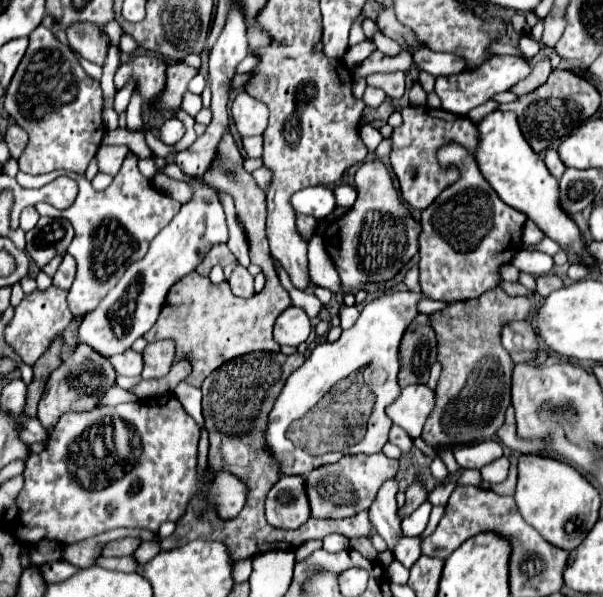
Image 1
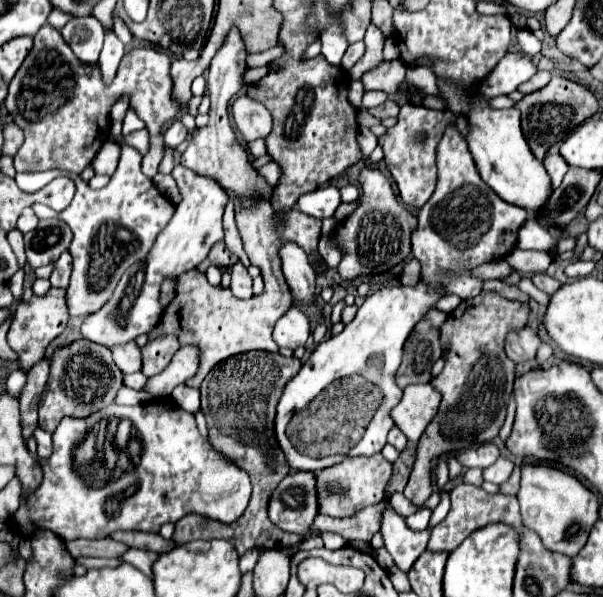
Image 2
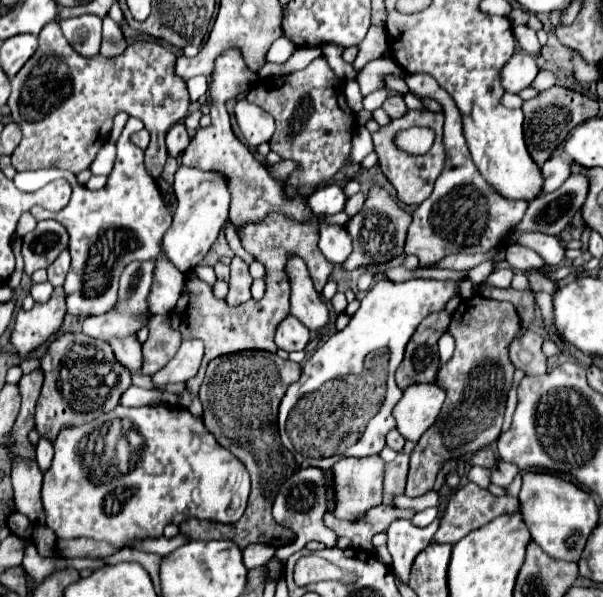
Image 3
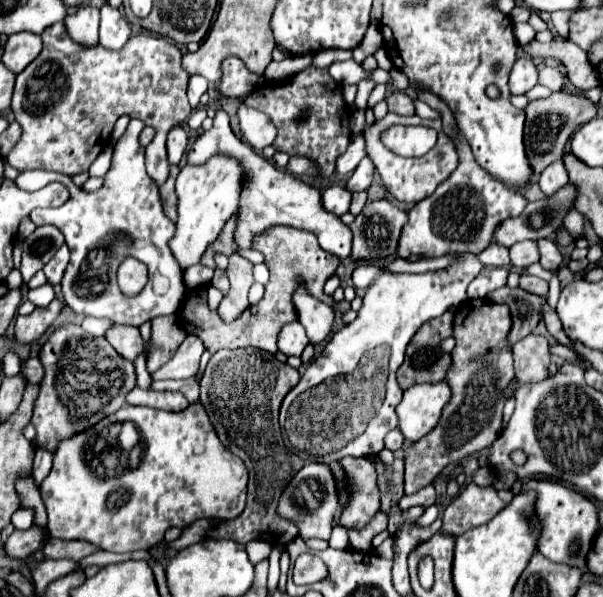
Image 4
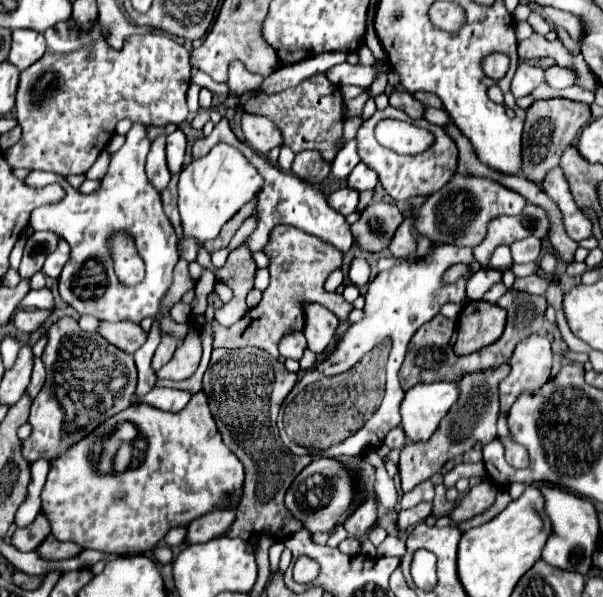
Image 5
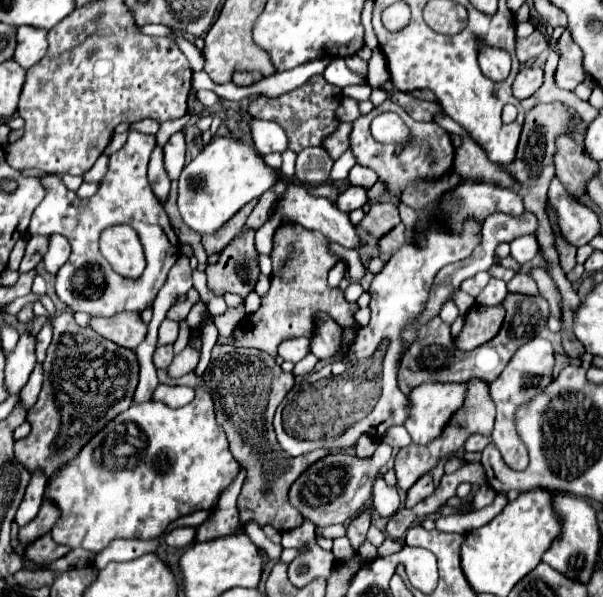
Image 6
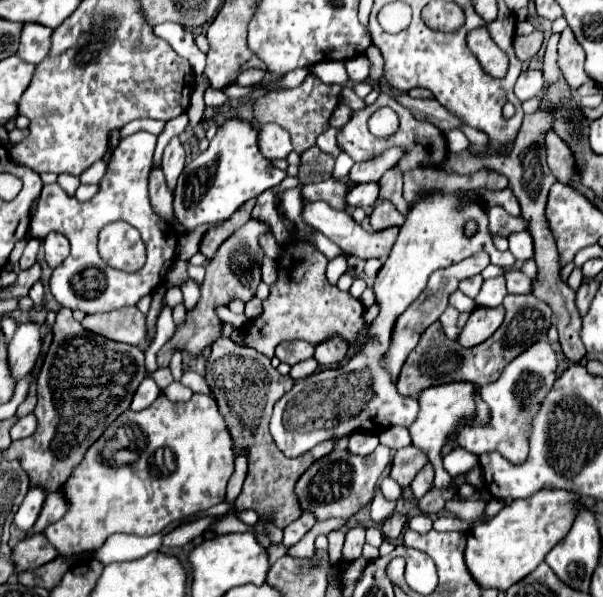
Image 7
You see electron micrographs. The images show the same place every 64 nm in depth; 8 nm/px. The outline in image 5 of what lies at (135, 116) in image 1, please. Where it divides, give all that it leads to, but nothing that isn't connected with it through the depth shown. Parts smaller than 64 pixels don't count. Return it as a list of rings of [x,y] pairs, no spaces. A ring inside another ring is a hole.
[[[138,122],[132,124],[132,128],[126,134],[124,146],[112,154],[110,168],[102,178],[102,186],[92,194],[82,194],[80,190],[72,188],[64,176],[54,172],[34,170],[26,176],[26,180],[42,184],[58,182],[66,190],[66,198],[62,202],[36,208],[30,216],[30,224],[34,230],[52,230],[70,244],[70,262],[64,266],[58,284],[62,300],[68,306],[72,306],[78,314],[90,314],[98,320],[108,322],[128,320],[140,324],[146,316],[156,318],[160,314],[160,302],[172,286],[172,272],[178,262],[178,238],[162,210],[160,194],[156,192],[156,188],[152,188],[152,182],[146,178],[144,164],[148,150],[150,140],[146,138],[146,126]],[[118,228],[124,228],[134,238],[138,254],[146,264],[146,278],[132,288],[120,284],[120,280],[114,274],[112,256],[108,252],[110,232],[118,232]]]

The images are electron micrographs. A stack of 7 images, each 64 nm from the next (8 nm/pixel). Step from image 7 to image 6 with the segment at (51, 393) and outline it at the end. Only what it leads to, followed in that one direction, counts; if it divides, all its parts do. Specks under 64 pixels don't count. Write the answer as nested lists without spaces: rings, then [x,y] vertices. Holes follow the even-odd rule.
[[[62,312],[52,320],[52,342],[46,352],[44,360],[44,384],[42,392],[38,396],[38,402],[28,410],[28,422],[32,426],[32,432],[16,442],[16,460],[22,462],[30,472],[44,470],[46,476],[52,476],[58,472],[68,460],[76,458],[80,448],[96,434],[100,432],[112,418],[116,418],[120,412],[130,408],[134,390],[138,384],[138,360],[136,354],[128,348],[122,348],[100,334],[96,334],[92,328],[80,328],[70,312]]]

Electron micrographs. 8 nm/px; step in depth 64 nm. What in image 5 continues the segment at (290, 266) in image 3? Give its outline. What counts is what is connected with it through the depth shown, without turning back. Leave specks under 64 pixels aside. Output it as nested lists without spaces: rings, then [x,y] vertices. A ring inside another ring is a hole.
[[[304,304],[304,336],[312,352],[324,352],[334,340],[338,318],[320,304]]]

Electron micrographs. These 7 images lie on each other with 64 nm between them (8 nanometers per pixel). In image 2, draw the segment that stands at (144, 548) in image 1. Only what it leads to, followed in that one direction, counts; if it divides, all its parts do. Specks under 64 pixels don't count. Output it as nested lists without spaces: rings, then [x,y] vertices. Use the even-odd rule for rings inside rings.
[[[130,548],[122,560],[124,562],[130,562],[132,566],[136,566],[138,570],[142,570],[146,576],[152,576],[152,562],[158,558],[156,552],[150,552],[150,550],[144,550],[144,548]]]

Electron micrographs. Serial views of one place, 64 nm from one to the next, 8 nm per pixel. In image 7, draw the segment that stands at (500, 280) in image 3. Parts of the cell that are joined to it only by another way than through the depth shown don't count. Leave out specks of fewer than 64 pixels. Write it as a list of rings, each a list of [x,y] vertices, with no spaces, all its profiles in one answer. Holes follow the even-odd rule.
[[[478,274],[478,276],[474,276],[474,278],[462,280],[462,282],[460,282],[460,290],[462,290],[466,296],[476,298],[478,292],[480,292],[480,288],[482,288],[482,282],[484,282],[484,278]]]

